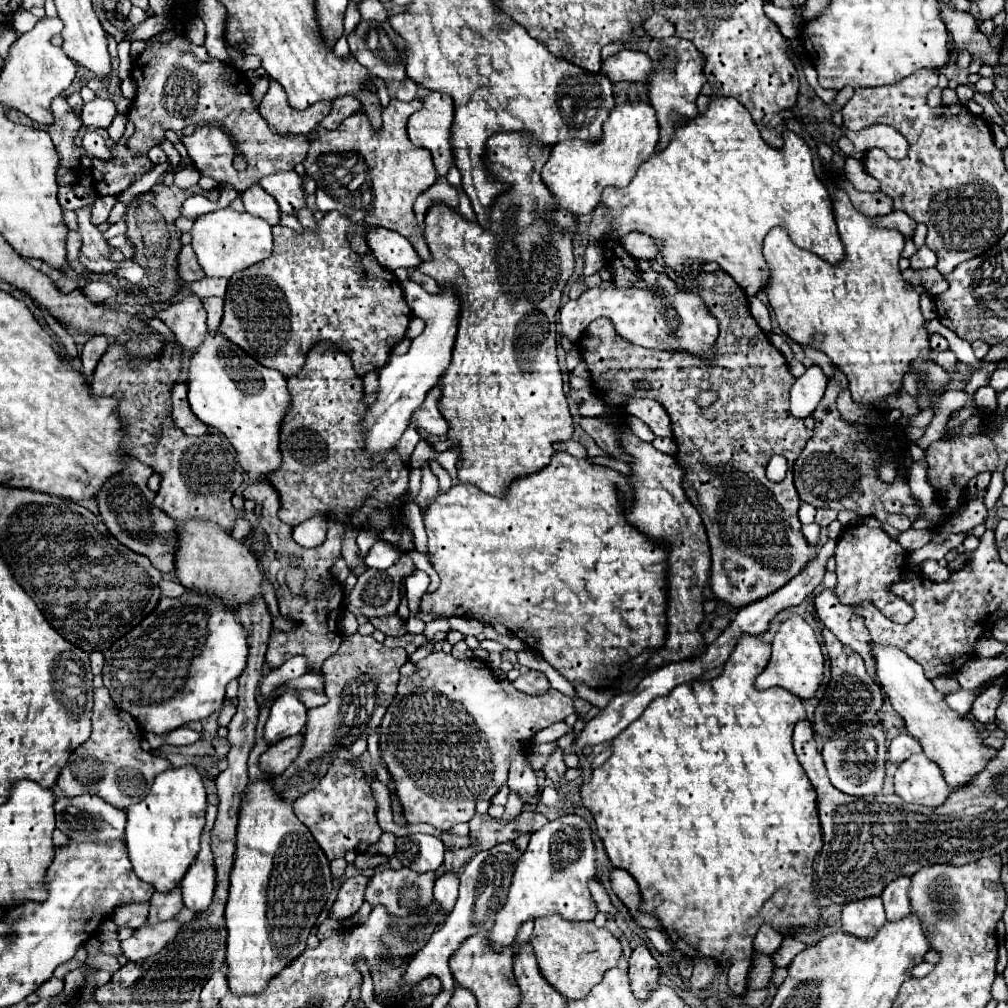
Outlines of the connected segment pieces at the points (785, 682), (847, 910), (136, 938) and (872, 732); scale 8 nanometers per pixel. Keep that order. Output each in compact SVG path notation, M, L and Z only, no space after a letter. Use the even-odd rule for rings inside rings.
M791 615L785 621L781 621L775 637L773 637L773 653L767 663L767 667L757 675L755 687L767 689L767 687L785 687L791 693L799 695L801 699L809 699L815 695L819 683L823 681L823 653L821 645L817 641L817 635L813 627L801 617Z
M867 897L843 905L843 931L859 937L871 937L885 923L881 897Z
M177 919L159 921L155 925L143 925L139 931L135 931L133 937L121 943L123 953L129 961L149 959L151 955L159 953L169 941L173 941L179 929L181 929L181 923Z
M861 727L859 731L847 733L843 739L829 739L821 753L833 787L847 795L877 795L885 777L885 773L879 773L879 745L883 745L883 741L885 735L879 727Z

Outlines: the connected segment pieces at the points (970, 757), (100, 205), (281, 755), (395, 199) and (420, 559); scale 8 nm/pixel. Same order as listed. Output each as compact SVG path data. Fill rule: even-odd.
M871 643L871 653L875 659L877 679L883 693L887 695L887 701L903 717L907 731L921 743L923 753L941 767L947 785L959 787L961 783L967 783L971 775L977 775L985 767L987 759L995 755L995 751L981 743L975 725L967 717L955 715L943 703L943 693L939 693L925 677L923 667L917 661L907 659L901 649L893 645Z
M97 197L95 205L93 205L93 211L91 211L91 221L95 225L107 221L107 217L109 217L115 203L117 203L117 197Z
M303 733L277 741L261 755L261 759L259 759L261 771L265 771L267 775L273 775L273 777L283 773L297 759L301 747L303 747Z
M391 99L383 109L383 123L379 129L373 127L367 113L357 111L343 119L337 129L319 129L315 131L315 139L311 139L311 147L307 159L303 161L305 173L317 183L317 207L319 211L339 211L357 223L371 223L377 227L385 227L401 233L411 241L415 251L423 261L431 259L429 247L423 239L423 231L417 227L413 203L415 197L431 187L437 181L437 171L431 161L431 153L425 149L417 149L409 143L407 137L407 119L423 107L421 99L399 101ZM355 151L367 167L353 169L349 175L339 175L339 165L327 163L327 153L343 153Z
M411 549L411 551L407 551L407 555L413 559L413 563L415 563L415 567L417 567L417 569L425 571L425 573L427 573L431 579L439 579L437 571L433 569L433 565L427 561L427 557L425 557L423 553L419 553L417 549Z

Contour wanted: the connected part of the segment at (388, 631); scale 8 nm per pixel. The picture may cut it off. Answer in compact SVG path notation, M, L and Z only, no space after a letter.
M395 613L395 615L385 615L385 617L375 617L371 619L373 627L383 631L385 635L393 635L393 637L401 637L405 635L405 621Z

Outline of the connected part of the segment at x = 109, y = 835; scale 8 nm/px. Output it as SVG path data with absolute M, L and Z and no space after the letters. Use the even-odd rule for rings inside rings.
M57 791L57 803L55 803L55 813L57 813L57 829L61 829L67 837L83 841L107 841L107 839L121 839L125 831L125 811L117 809L103 799L95 795L79 795L79 797L65 797L63 793Z

